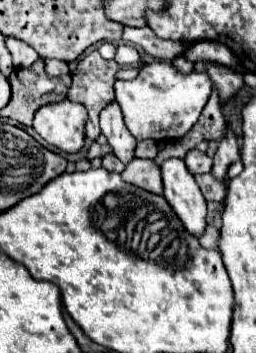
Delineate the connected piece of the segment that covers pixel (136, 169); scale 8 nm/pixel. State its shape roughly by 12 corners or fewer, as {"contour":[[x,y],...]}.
{"contour":[[132,159],[122,179],[162,193],[160,169],[152,159]]}

